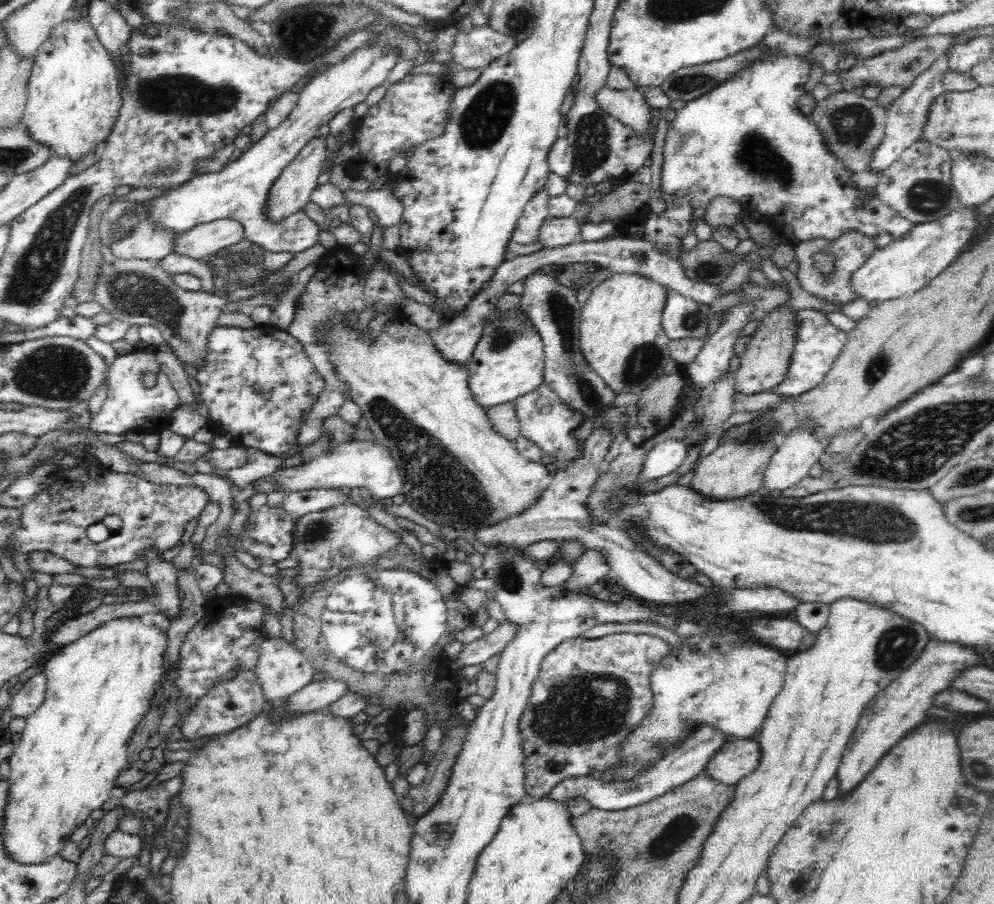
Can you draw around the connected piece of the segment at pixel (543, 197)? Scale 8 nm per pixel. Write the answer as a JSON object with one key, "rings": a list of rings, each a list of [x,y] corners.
{"rings":[[[541,190],[527,202],[522,216],[516,221],[511,239],[522,246],[532,244],[538,240],[538,232],[543,220],[548,214],[549,196],[546,191]]]}

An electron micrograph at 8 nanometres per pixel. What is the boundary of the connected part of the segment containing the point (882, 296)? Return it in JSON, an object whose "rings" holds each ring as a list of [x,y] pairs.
{"rings":[[[962,206],[948,216],[939,218],[938,221],[915,225],[905,237],[874,251],[872,256],[850,276],[852,293],[856,298],[873,305],[916,294],[953,262],[960,248],[974,234],[976,226],[978,220],[974,218],[974,210]]]}

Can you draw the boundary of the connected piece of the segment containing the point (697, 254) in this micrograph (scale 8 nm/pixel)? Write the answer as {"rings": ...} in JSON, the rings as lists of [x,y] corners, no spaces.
{"rings":[[[700,241],[689,252],[682,251],[680,265],[688,279],[709,280],[712,284],[721,285],[734,268],[736,259],[716,241]]]}

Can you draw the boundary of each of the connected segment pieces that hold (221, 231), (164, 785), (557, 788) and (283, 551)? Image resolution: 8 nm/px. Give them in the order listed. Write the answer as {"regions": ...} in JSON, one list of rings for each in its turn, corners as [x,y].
{"regions":[[[[220,219],[204,223],[174,238],[172,253],[202,260],[244,238],[243,226],[236,220]]],[[[181,773],[164,782],[154,783],[144,789],[124,793],[125,789],[116,787],[110,792],[110,798],[102,805],[109,812],[116,807],[130,808],[134,812],[143,812],[151,818],[155,828],[160,828],[168,816],[168,798],[178,794],[182,786]]],[[[700,724],[678,748],[663,754],[662,758],[658,758],[654,764],[646,766],[632,780],[604,781],[590,775],[572,776],[556,782],[552,786],[552,790],[548,790],[546,797],[564,804],[574,800],[574,798],[584,798],[592,807],[605,811],[619,811],[643,805],[652,799],[664,796],[669,790],[682,786],[685,782],[702,773],[708,758],[712,758],[712,754],[724,742],[726,742],[726,738],[719,730],[709,724]]],[[[266,504],[256,516],[256,526],[245,532],[242,550],[252,556],[268,558],[280,562],[288,558],[292,550],[292,530],[295,519],[290,514],[285,514],[282,507],[273,508]]]]}

